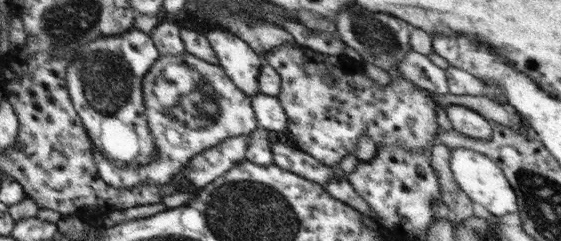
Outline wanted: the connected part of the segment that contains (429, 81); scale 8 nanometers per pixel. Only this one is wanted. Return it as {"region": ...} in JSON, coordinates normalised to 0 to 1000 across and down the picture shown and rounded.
{"region":[[[731,203],[724,216],[724,241],[709,257],[713,311],[722,332],[736,340],[747,365],[791,394],[799,386],[791,290],[774,270],[758,228],[742,220]]]}

